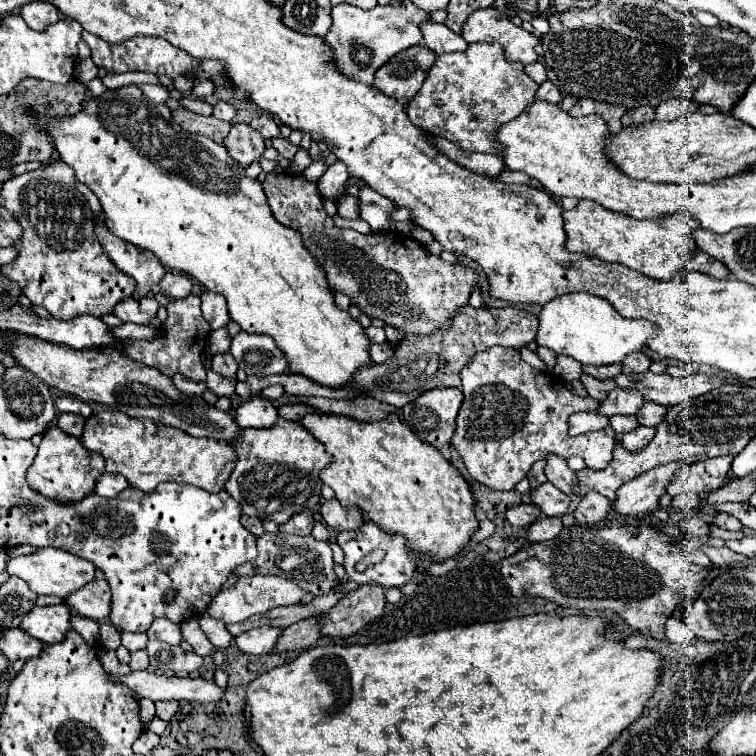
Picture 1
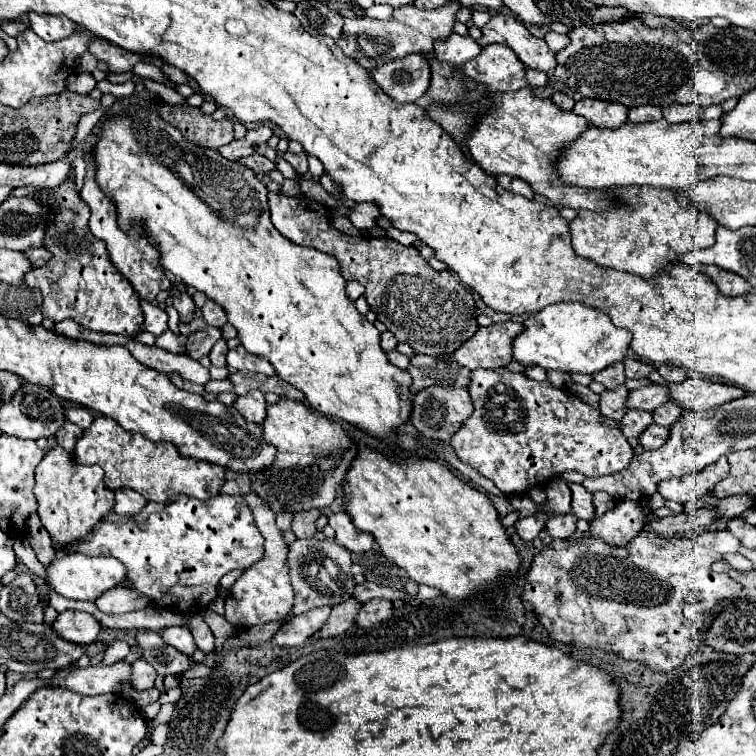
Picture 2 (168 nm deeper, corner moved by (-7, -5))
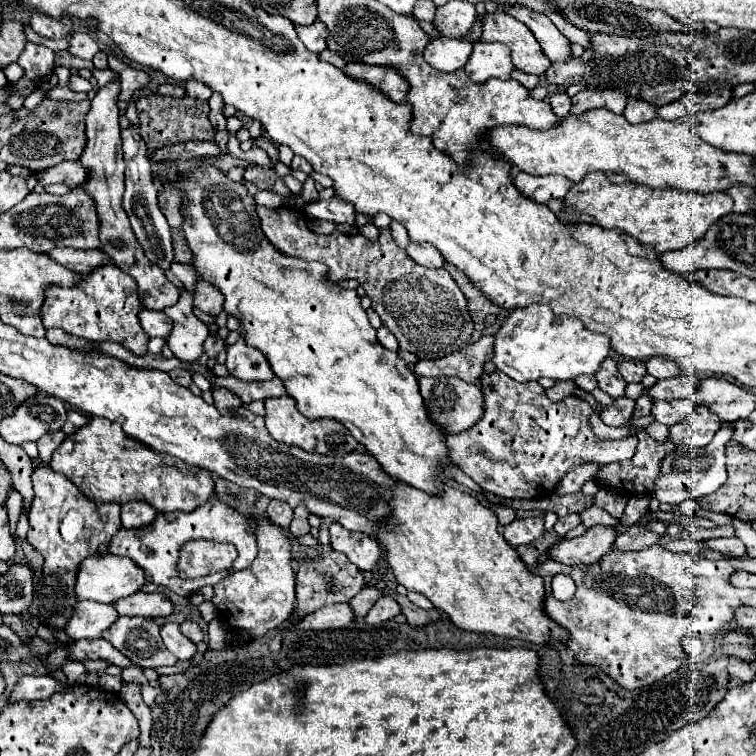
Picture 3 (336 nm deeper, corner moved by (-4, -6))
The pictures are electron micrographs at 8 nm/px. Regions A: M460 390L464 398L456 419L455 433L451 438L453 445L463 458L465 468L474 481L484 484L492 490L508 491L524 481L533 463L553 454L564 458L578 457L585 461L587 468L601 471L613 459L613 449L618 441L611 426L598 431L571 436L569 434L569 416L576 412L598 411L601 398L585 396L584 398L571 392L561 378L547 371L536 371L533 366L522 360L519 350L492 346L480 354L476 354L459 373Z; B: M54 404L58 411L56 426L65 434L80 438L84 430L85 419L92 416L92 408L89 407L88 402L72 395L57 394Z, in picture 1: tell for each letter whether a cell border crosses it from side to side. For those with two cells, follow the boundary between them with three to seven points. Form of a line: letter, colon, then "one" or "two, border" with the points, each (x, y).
A: one
B: two, border (58, 413), (68, 412), (85, 418)

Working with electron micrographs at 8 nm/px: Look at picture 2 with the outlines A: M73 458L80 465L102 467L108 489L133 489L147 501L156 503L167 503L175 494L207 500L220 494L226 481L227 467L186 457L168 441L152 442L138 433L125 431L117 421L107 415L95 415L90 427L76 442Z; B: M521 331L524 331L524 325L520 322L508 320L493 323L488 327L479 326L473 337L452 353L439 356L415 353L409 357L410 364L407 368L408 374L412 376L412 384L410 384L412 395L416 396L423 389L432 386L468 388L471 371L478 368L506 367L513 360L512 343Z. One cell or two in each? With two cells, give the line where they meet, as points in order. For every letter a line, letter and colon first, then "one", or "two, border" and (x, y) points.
A: one
B: one

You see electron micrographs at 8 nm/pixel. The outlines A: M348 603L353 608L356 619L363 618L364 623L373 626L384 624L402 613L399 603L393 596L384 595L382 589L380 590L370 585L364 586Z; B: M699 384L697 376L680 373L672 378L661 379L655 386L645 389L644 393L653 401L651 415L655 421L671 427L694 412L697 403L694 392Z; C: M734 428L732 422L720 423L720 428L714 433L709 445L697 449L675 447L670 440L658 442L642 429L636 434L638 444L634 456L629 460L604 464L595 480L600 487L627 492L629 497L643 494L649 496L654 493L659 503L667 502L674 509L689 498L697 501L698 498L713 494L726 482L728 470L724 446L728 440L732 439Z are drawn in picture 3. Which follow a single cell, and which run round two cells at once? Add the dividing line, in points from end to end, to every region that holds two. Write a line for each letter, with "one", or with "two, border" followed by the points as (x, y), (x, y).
A: two, border (384, 595), (372, 606), (362, 617)
B: two, border (693, 399), (689, 397), (655, 399), (653, 401)
C: two, border (674, 446), (660, 461), (657, 477), (654, 480), (654, 492)

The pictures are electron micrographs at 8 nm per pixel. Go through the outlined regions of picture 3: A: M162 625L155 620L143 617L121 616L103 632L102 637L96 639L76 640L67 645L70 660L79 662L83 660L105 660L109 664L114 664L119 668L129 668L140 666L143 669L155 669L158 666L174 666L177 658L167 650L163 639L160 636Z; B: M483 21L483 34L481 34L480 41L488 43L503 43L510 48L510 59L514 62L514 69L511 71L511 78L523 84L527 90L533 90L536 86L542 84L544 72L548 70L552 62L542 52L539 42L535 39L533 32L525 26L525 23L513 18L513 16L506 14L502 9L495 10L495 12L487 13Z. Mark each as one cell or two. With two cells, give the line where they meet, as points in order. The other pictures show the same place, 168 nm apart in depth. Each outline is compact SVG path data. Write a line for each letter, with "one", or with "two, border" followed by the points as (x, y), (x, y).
A: two, border (102, 638), (106, 639), (135, 665)
B: two, border (514, 69), (520, 69), (540, 77)

